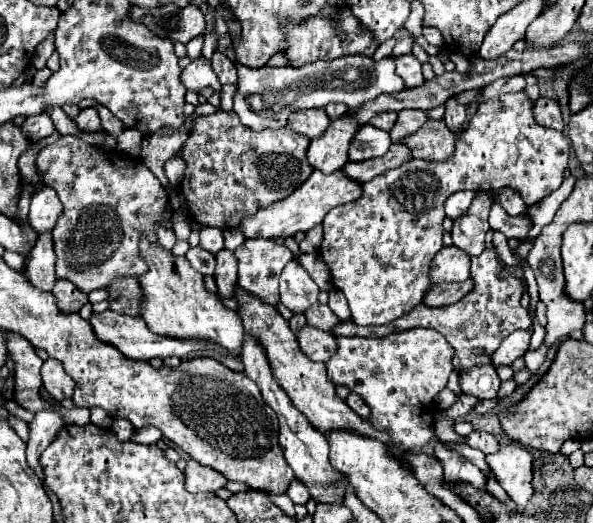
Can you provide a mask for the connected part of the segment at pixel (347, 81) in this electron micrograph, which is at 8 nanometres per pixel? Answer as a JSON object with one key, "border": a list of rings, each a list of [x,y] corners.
{"border":[[[350,54],[336,60],[310,62],[300,68],[248,68],[236,63],[235,66],[238,68],[238,92],[234,94],[234,112],[240,122],[252,130],[282,128],[288,116],[300,108],[324,108],[326,104],[342,102],[348,110],[354,110],[380,94],[392,94],[406,88],[402,78],[396,74],[394,56],[376,62],[362,54]]]}

